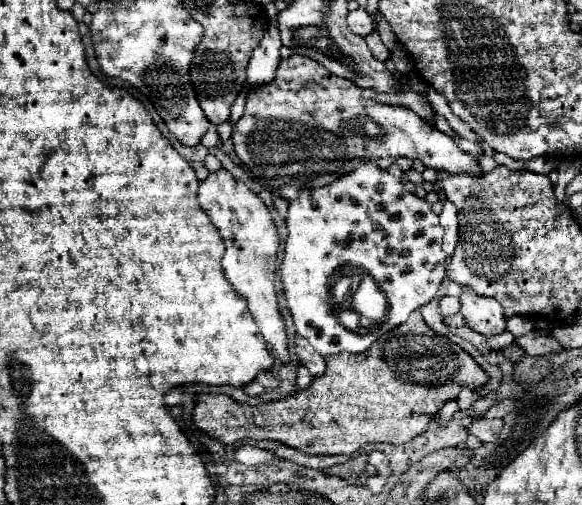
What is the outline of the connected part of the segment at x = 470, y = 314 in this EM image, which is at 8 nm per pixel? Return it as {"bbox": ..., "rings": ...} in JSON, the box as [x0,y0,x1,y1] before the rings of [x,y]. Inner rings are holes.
{"bbox":[459,285,507,337],"rings":[[[459,285],[459,301],[461,301],[461,315],[465,317],[467,327],[479,331],[485,337],[491,337],[491,335],[497,335],[497,333],[505,331],[505,321],[507,319],[505,319],[503,307],[493,297],[477,295],[469,285]]]}

